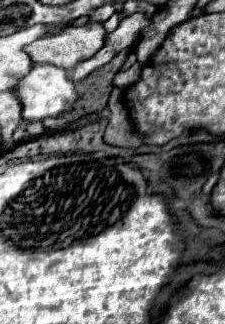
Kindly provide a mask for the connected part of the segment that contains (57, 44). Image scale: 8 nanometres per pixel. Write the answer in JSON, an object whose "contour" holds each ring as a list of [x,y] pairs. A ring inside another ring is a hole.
{"contour":[[[101,22],[83,26],[65,26],[61,32],[31,42],[25,50],[35,64],[51,64],[57,68],[73,68],[79,62],[93,58],[105,44],[107,30]]]}

